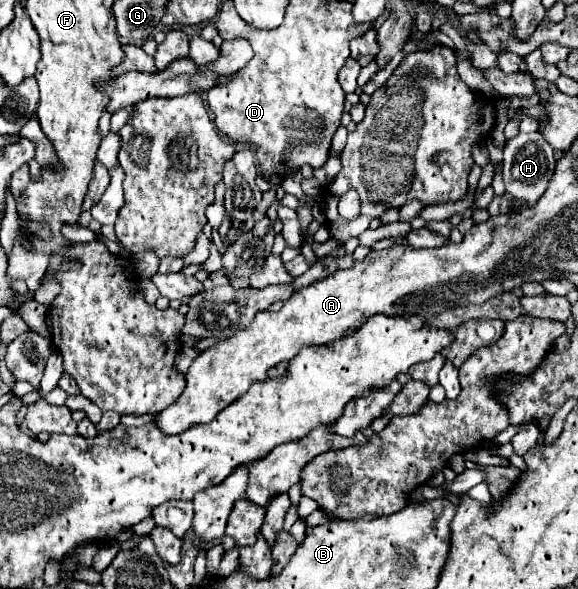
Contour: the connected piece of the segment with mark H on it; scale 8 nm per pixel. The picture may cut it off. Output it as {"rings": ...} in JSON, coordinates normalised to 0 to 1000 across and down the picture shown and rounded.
{"rings":[[[933,224],[919,228],[894,228],[891,234],[877,238],[870,255],[870,306],[881,329],[908,346],[929,346],[936,329],[950,316],[950,302],[957,302],[960,278],[957,278],[957,251],[943,241]]]}

